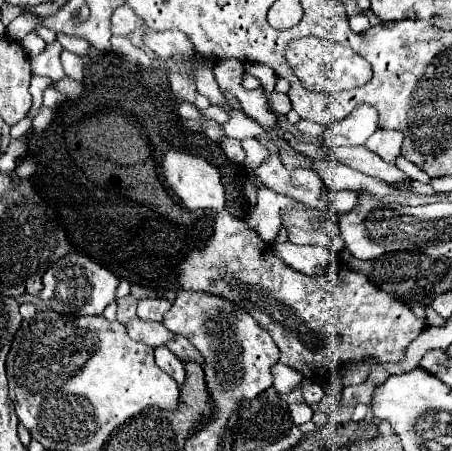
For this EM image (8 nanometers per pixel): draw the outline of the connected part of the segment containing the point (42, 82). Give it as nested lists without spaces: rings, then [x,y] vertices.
[[[33,77],[31,79],[31,95],[33,95],[33,107],[29,109],[29,115],[35,117],[37,111],[41,109],[41,97],[43,97],[43,91],[49,87],[51,79],[49,77]]]

